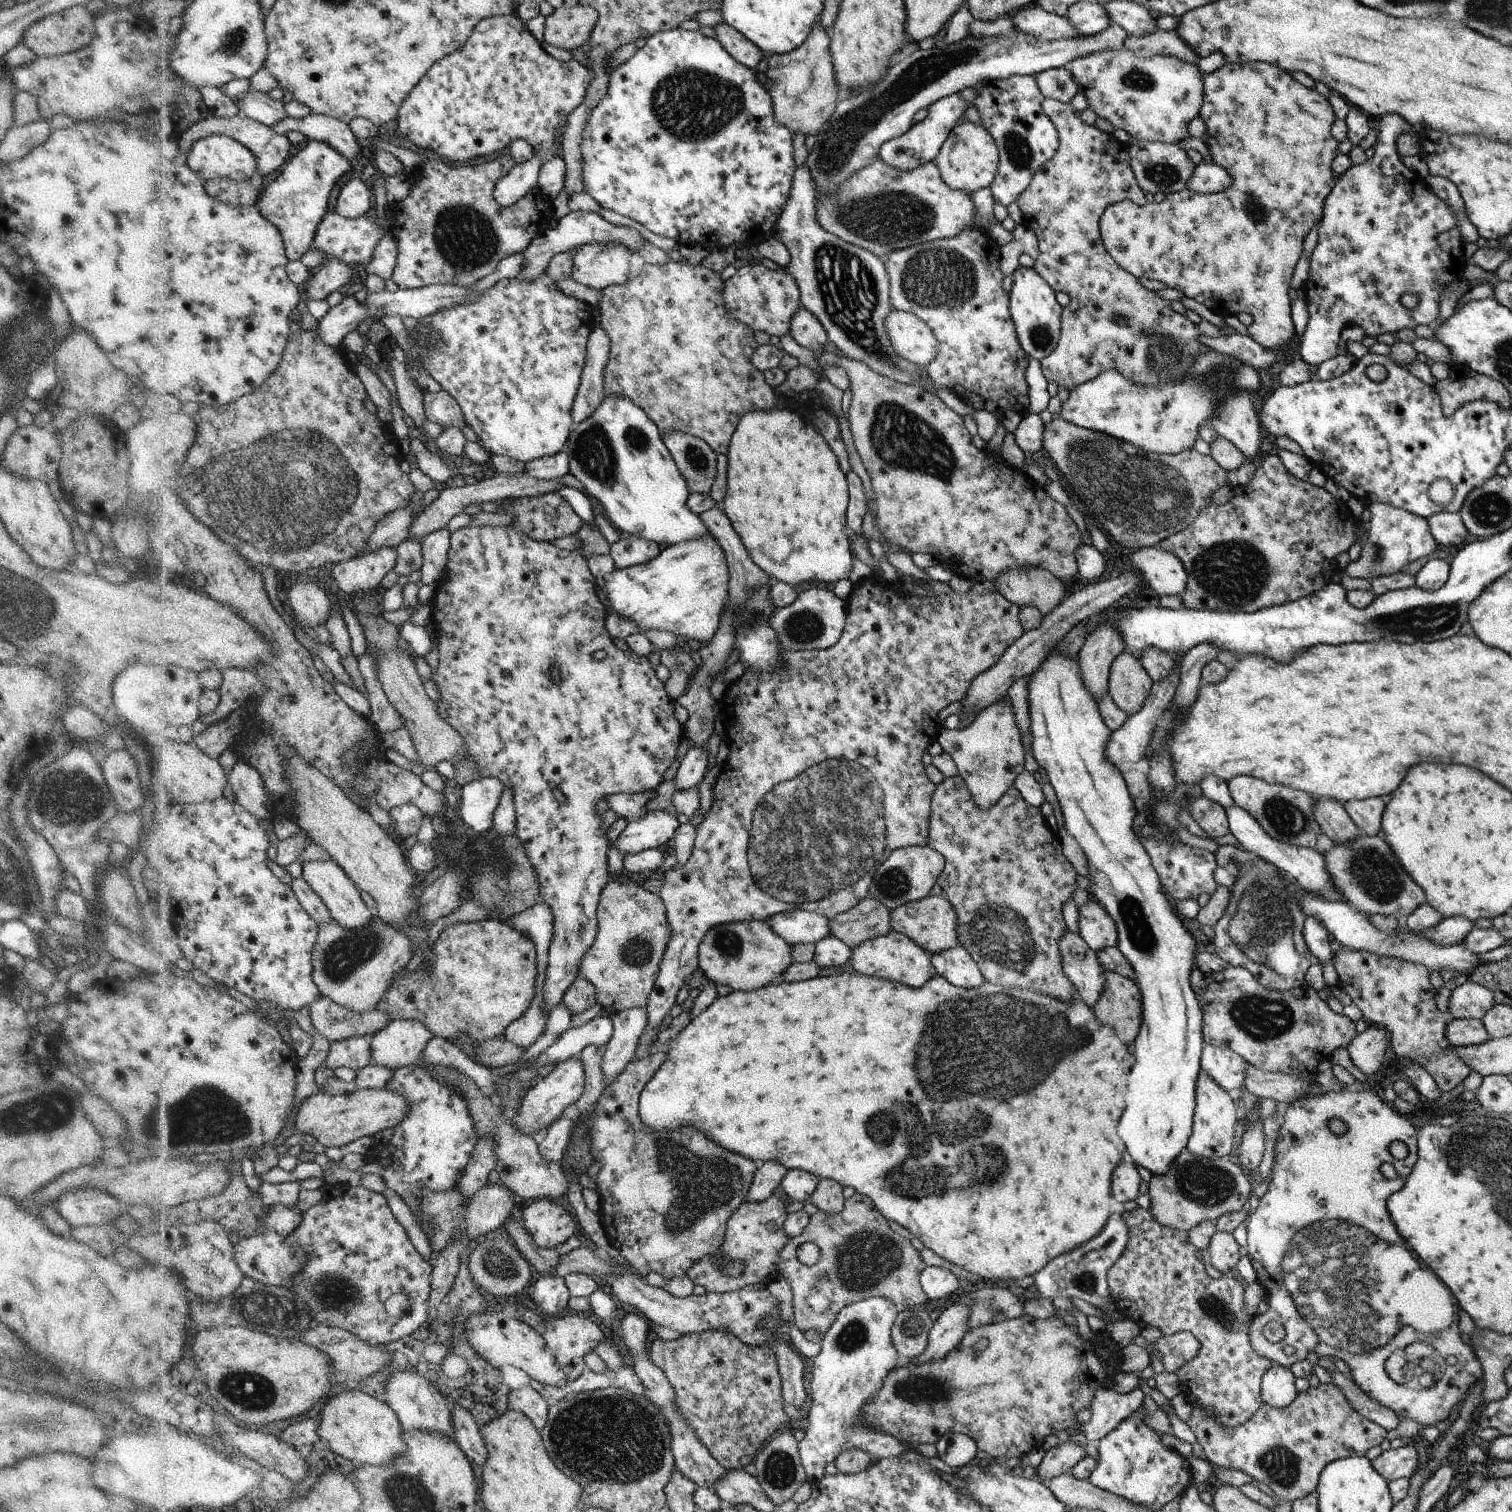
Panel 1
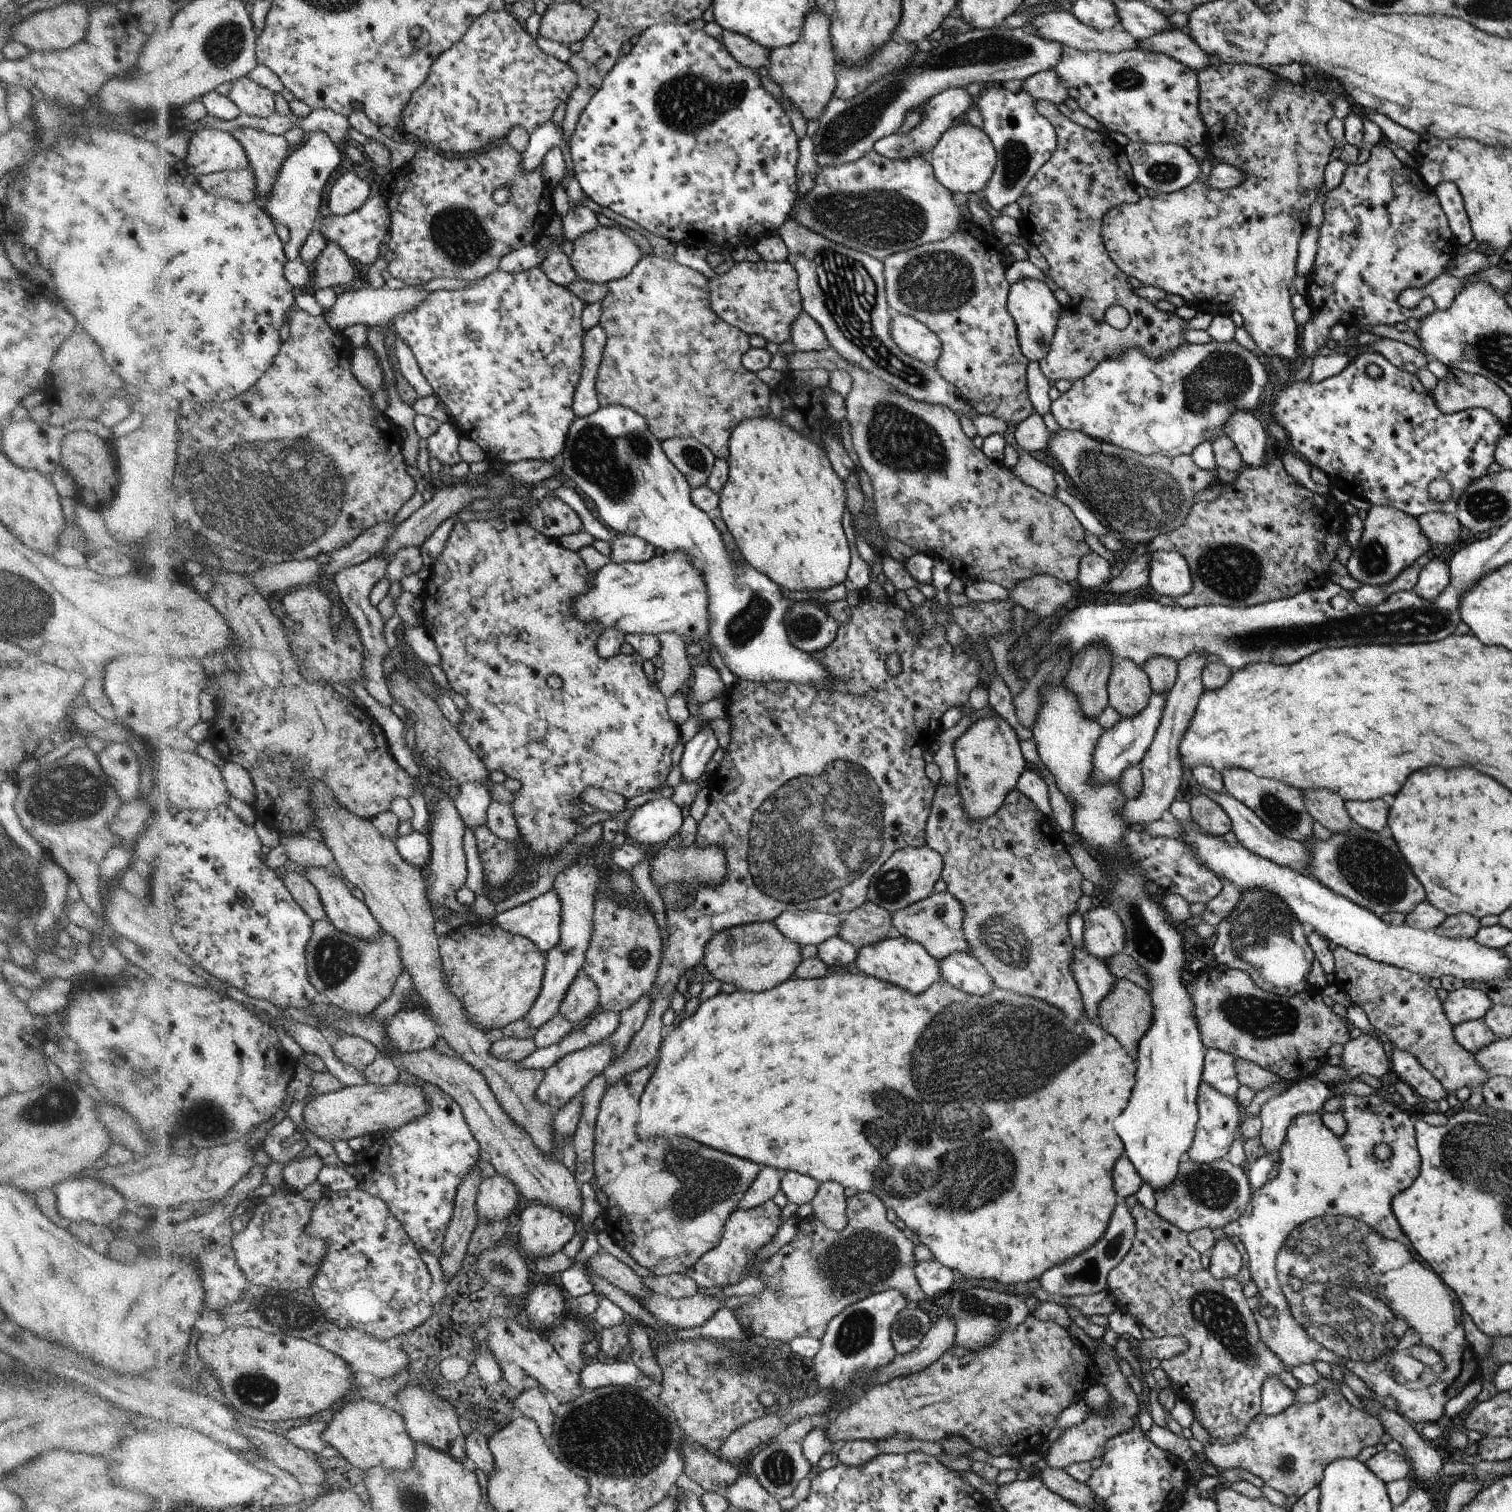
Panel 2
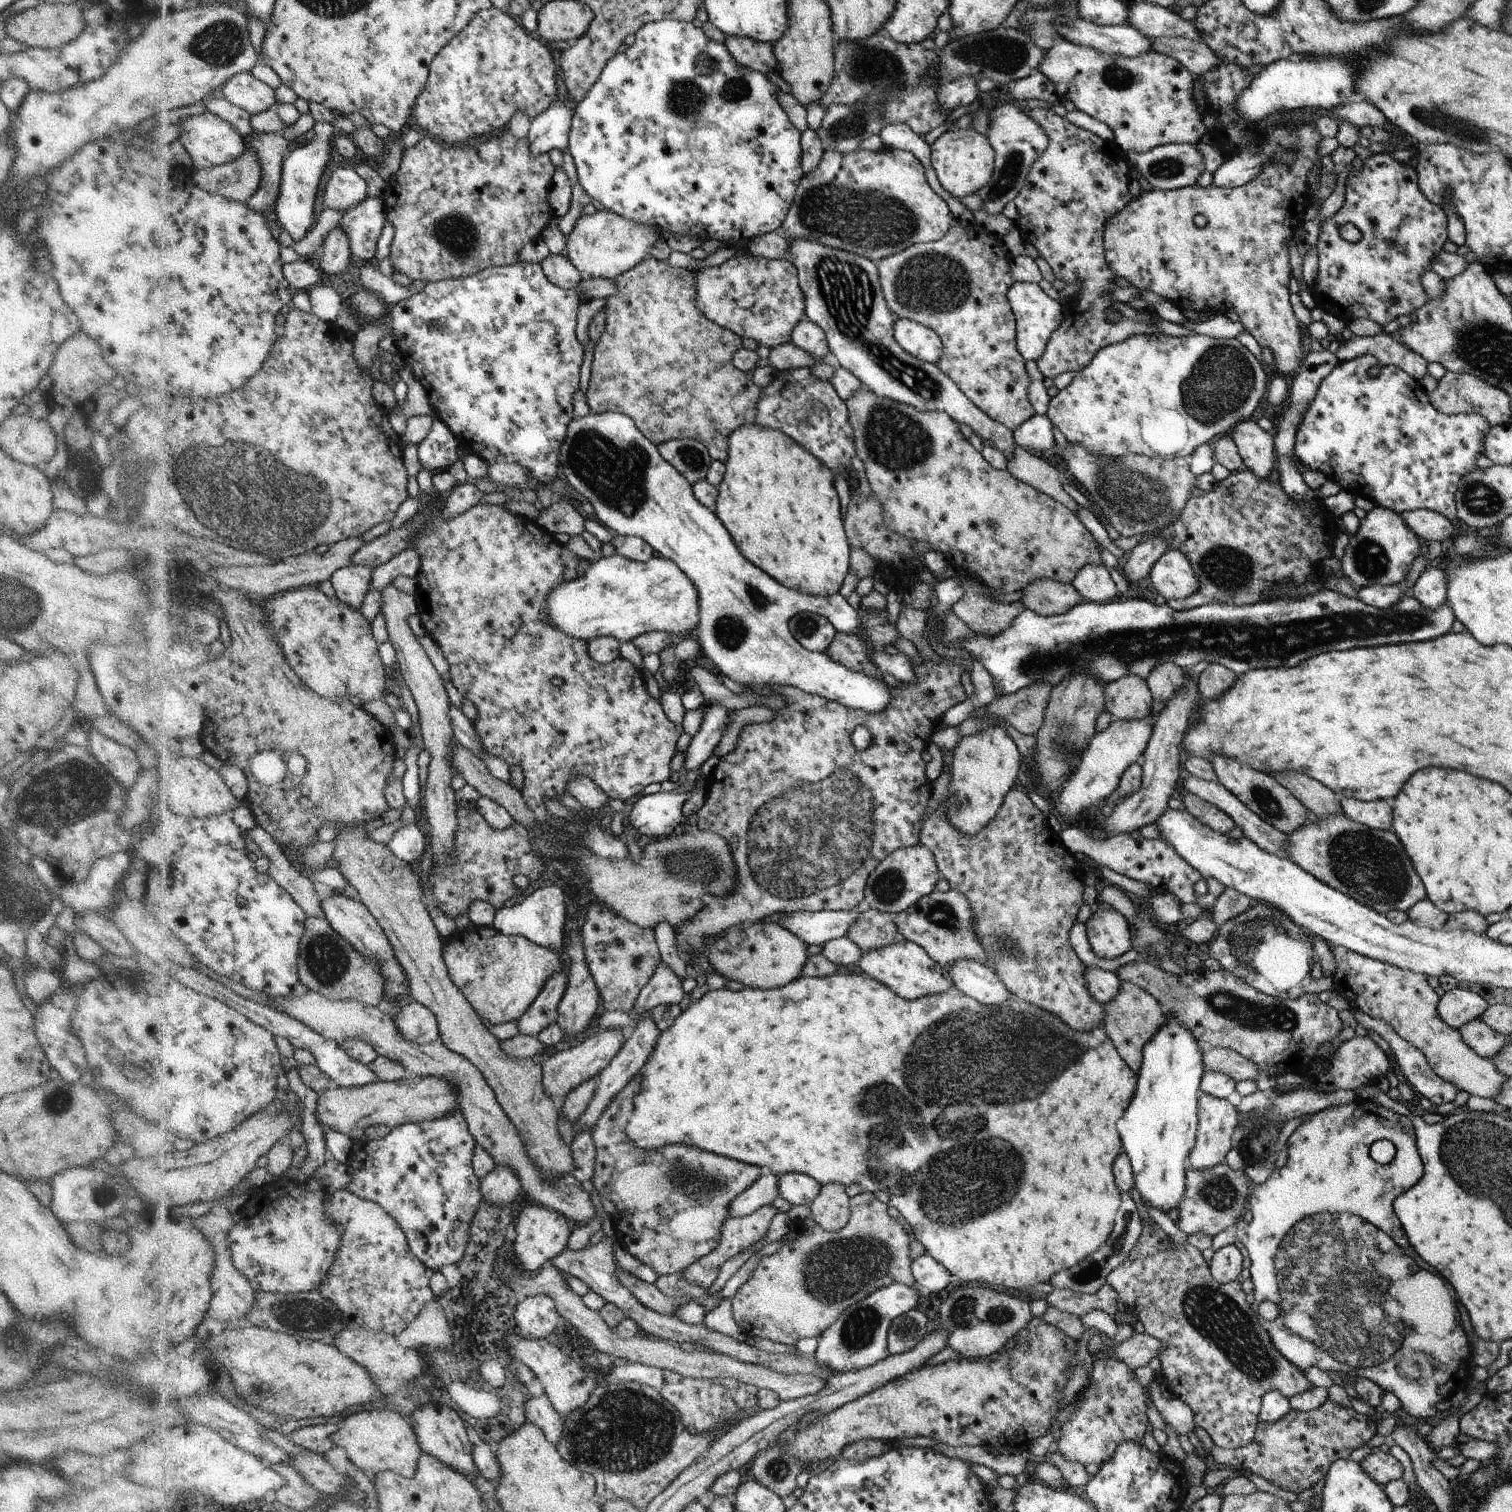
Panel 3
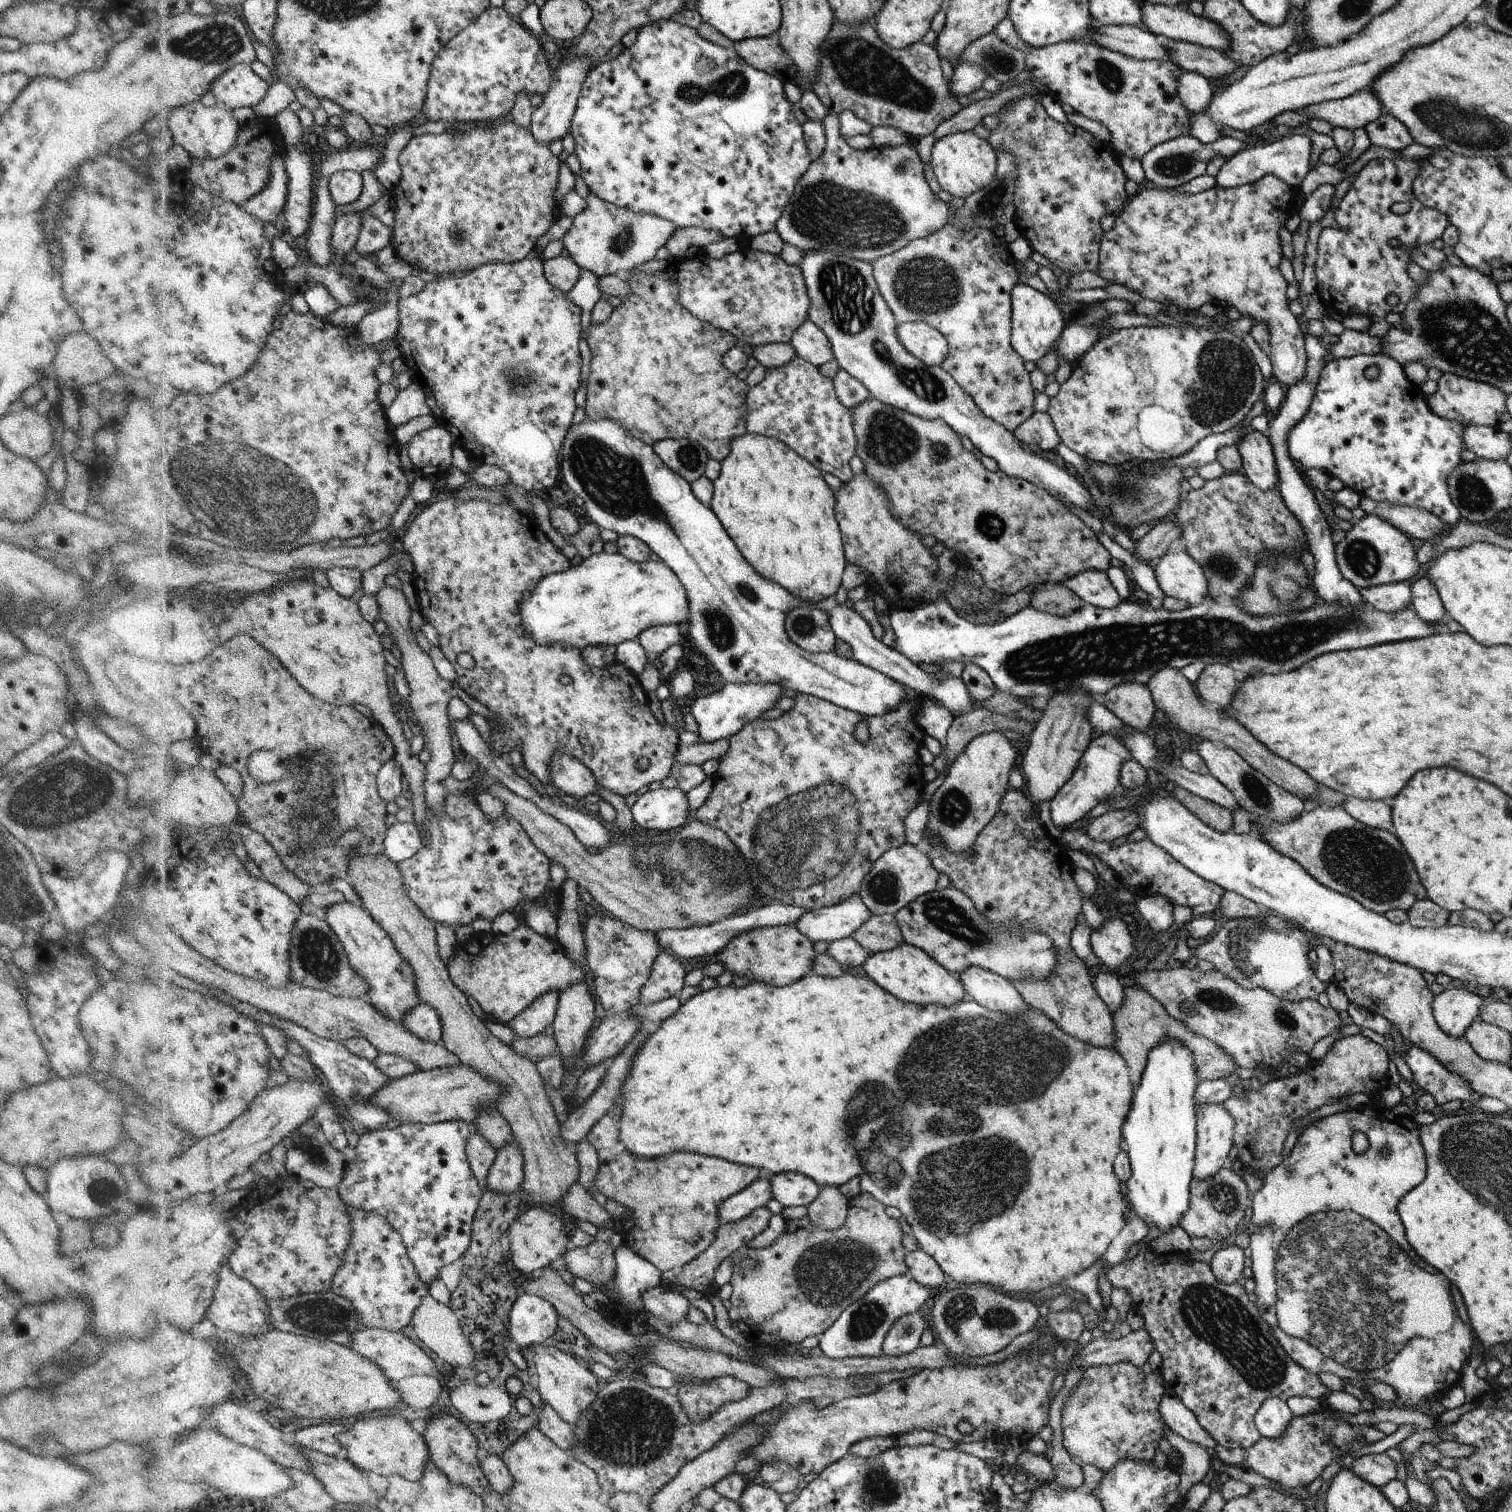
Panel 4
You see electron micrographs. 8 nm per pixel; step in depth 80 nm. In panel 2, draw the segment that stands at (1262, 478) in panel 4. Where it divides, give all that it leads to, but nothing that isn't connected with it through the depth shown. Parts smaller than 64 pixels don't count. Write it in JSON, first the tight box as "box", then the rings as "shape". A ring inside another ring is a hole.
{"box":[1219,409,1268,467],"shape":[[[1240,409],[1233,412],[1233,415],[1230,415],[1227,422],[1220,428],[1219,433],[1233,440],[1248,467],[1268,464],[1265,461],[1268,432],[1264,430],[1262,422],[1252,415],[1252,411]]]}

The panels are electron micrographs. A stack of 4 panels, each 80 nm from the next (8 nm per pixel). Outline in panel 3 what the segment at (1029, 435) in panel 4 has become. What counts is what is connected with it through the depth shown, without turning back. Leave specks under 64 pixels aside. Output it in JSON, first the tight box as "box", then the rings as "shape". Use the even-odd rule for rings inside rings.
{"box":[1012,414,1055,452],"shape":[[[1035,414],[1021,427],[1012,430],[1014,442],[1021,448],[1044,452],[1055,447],[1053,424],[1047,415]]]}

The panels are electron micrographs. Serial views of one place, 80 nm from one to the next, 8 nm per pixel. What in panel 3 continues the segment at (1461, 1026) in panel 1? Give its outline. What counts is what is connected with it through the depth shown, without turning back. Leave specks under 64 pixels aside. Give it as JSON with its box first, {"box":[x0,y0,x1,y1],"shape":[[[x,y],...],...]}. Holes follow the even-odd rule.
{"box":[1459,1019,1510,1059],"shape":[[[1480,1019],[1468,1022],[1459,1032],[1462,1040],[1481,1058],[1493,1059],[1510,1042],[1509,1036],[1496,1032]]]}

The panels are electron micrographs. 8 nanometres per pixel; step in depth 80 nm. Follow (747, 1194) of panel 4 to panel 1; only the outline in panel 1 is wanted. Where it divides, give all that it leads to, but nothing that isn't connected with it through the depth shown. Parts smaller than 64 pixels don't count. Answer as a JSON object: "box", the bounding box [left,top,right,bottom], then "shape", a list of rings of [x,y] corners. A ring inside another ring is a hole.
{"box":[746,1161,788,1202],"shape":[[[764,1161],[762,1166],[756,1169],[756,1176],[750,1185],[746,1201],[760,1202],[770,1198],[774,1192],[780,1189],[788,1169],[776,1161]]]}

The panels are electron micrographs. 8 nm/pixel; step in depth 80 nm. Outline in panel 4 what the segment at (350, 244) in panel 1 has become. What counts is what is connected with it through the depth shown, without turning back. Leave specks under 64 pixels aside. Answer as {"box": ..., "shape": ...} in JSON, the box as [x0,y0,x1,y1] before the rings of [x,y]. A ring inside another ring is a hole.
{"box":[357,209,396,255],"shape":[[[368,209],[364,211],[362,220],[364,220],[364,226],[357,245],[357,252],[360,255],[376,254],[387,246],[394,246],[393,240],[396,236],[394,227],[386,226],[380,218],[372,214],[372,210]]]}

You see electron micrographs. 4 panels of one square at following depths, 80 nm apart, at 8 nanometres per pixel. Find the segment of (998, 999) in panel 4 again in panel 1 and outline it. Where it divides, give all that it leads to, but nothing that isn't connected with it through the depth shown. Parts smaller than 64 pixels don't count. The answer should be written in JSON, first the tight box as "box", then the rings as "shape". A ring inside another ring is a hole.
{"box":[932,945,986,989],"shape":[[[962,945],[932,954],[932,963],[936,974],[955,986],[971,989],[986,981],[977,962]]]}

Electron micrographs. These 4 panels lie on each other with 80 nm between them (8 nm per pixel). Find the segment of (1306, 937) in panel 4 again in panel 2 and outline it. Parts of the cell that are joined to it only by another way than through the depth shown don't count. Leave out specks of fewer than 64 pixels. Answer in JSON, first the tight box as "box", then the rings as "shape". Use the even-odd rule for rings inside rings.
{"box":[1212,888,1318,996],"shape":[[[1264,888],[1243,890],[1241,896],[1242,900],[1237,902],[1235,909],[1216,926],[1216,942],[1212,950],[1219,966],[1245,970],[1262,990],[1277,992],[1280,996],[1292,996],[1307,990],[1310,987],[1308,974],[1314,972],[1314,964],[1318,964],[1318,957],[1314,956],[1314,951],[1310,948],[1311,932],[1308,925],[1298,920],[1290,904]]]}

